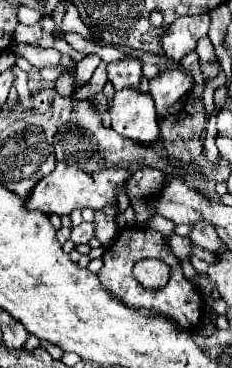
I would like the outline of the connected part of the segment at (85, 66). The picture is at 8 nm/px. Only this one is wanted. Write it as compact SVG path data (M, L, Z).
M88 54L82 62L76 64L76 74L74 74L74 88L82 88L86 86L86 82L92 78L96 64L100 62L100 58L96 54Z

